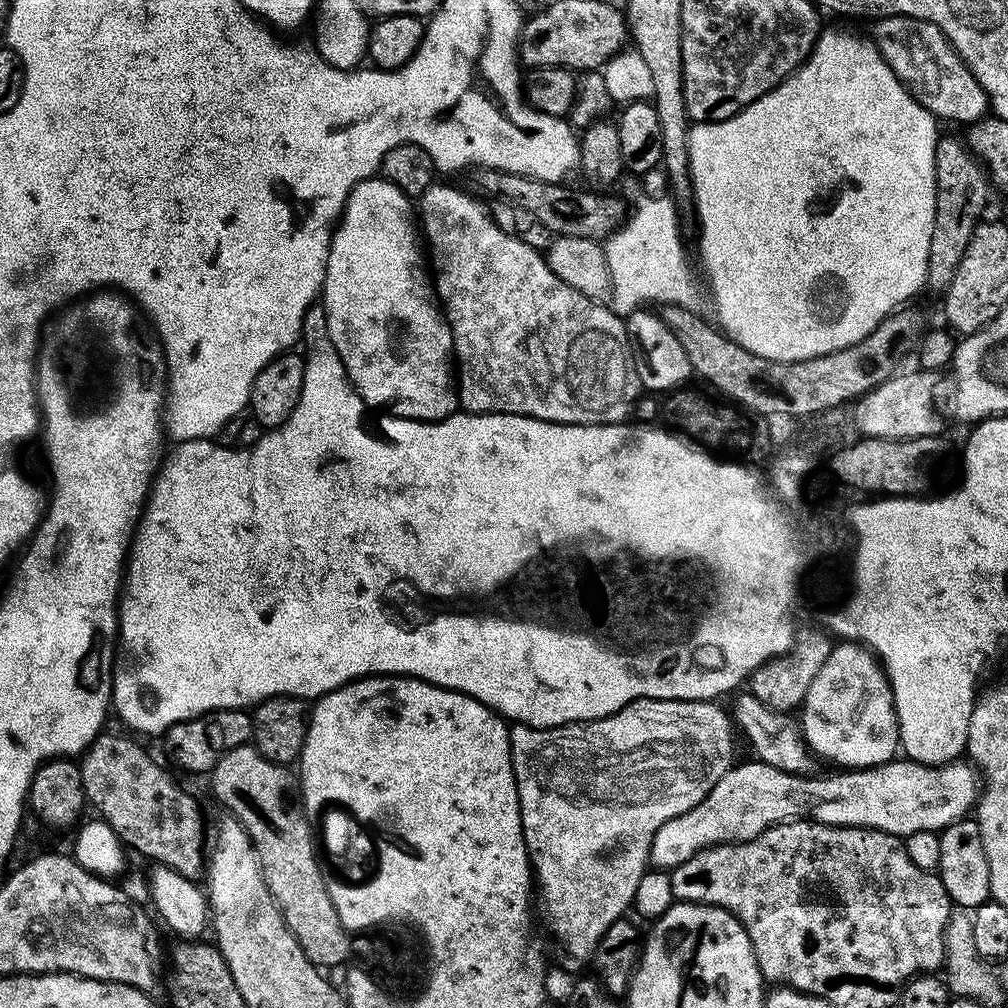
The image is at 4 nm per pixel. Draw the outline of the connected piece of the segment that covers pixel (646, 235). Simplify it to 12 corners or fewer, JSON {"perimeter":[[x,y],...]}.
{"perimeter":[[638,201],[603,241],[619,299],[691,309],[677,209]]}

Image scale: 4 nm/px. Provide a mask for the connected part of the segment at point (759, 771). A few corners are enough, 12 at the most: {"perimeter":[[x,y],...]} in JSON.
{"perimeter":[[963,759],[829,776],[737,763],[654,834],[671,870],[786,820],[939,833],[975,809]]}

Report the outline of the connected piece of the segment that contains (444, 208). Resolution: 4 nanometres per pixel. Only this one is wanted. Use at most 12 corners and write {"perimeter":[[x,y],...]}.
{"perimeter":[[418,197],[458,404],[618,424],[626,324],[476,200]]}

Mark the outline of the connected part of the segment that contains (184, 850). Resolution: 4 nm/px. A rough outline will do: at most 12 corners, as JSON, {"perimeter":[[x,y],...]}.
{"perimeter":[[131,735],[79,757],[121,844],[196,878],[200,804]]}

